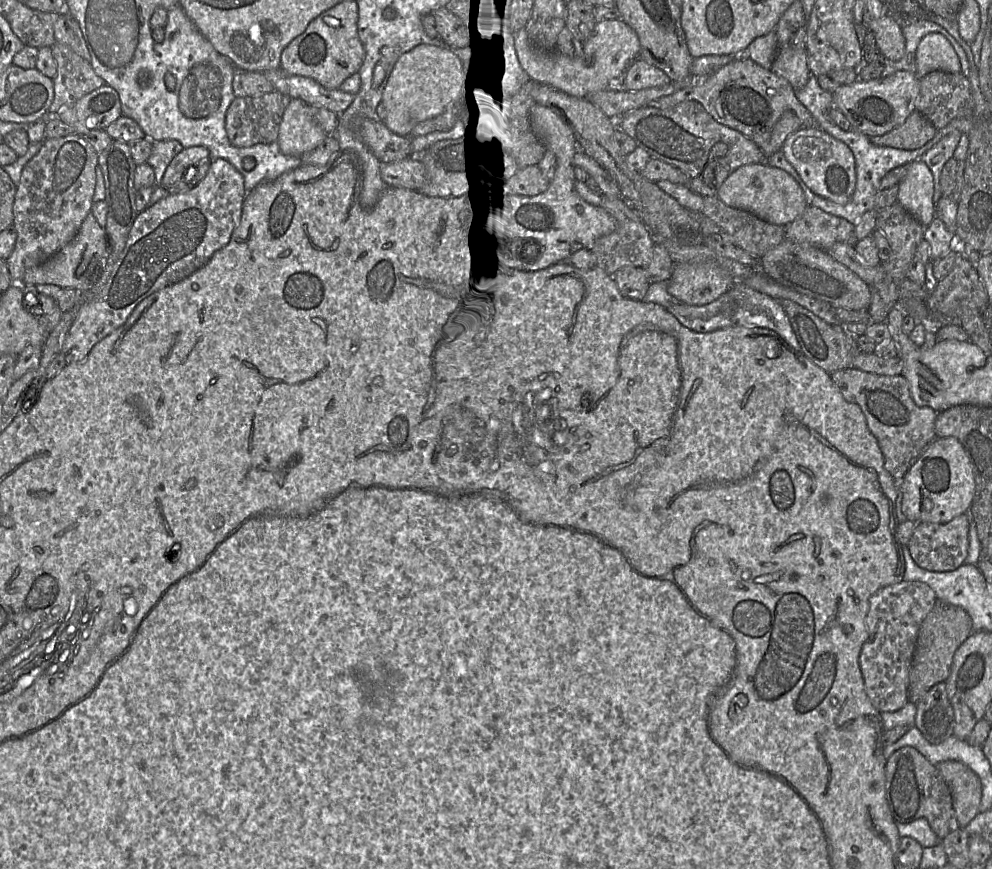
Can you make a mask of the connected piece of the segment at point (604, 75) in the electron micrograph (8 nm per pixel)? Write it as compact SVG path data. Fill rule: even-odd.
M620 18L599 22L595 25L588 38L582 42L583 55L581 58L571 58L556 50L545 51L536 47L525 32L525 24L513 26L515 46L524 67L524 73L530 80L549 85L568 95L586 98L589 94L617 86L627 68L637 59L640 42L635 31Z

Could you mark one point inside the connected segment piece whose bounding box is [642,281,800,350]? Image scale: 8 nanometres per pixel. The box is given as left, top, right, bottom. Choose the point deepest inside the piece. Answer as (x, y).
(742, 306)

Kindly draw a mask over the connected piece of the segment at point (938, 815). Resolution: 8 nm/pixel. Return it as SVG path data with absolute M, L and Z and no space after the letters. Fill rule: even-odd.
M904 746L896 750L887 760L886 799L896 823L910 823L925 818L940 840L960 828L949 786L938 768L914 747Z

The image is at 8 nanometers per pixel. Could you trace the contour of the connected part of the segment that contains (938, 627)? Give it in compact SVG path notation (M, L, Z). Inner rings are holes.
M937 600L921 624L911 663L908 702L917 703L935 684L945 682L950 675L956 650L972 634L973 622L960 606Z

